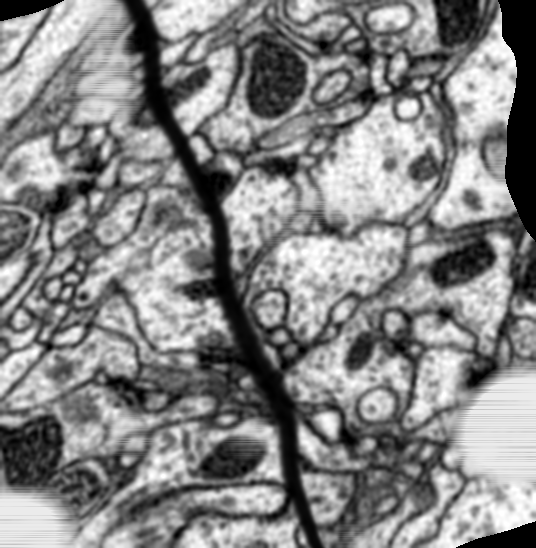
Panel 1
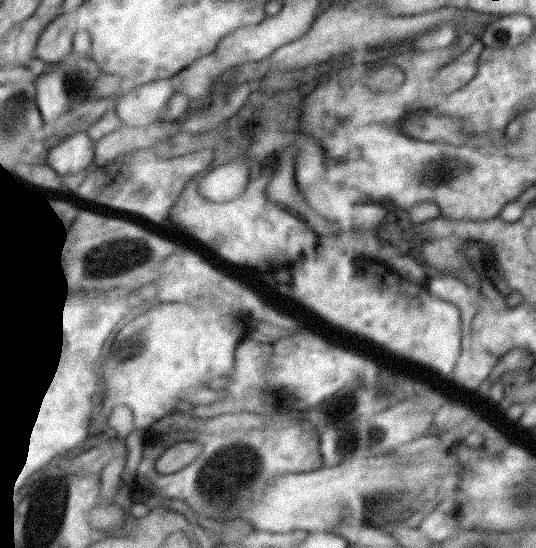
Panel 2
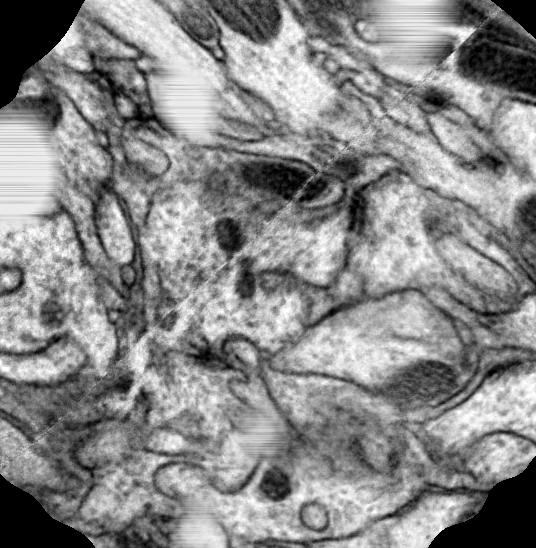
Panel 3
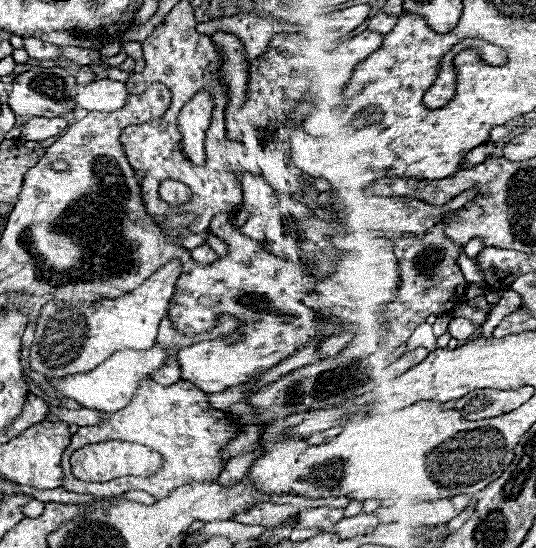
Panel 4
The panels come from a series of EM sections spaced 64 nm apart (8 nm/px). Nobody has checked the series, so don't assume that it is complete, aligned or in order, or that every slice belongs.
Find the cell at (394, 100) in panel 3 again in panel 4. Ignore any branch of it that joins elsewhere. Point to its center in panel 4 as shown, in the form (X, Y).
(265, 513)

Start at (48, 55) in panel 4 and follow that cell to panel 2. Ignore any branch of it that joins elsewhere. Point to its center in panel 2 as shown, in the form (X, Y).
(55, 44)

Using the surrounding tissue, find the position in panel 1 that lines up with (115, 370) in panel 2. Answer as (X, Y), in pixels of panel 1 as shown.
(428, 148)

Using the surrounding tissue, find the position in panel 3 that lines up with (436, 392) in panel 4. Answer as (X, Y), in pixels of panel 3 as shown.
(224, 77)

